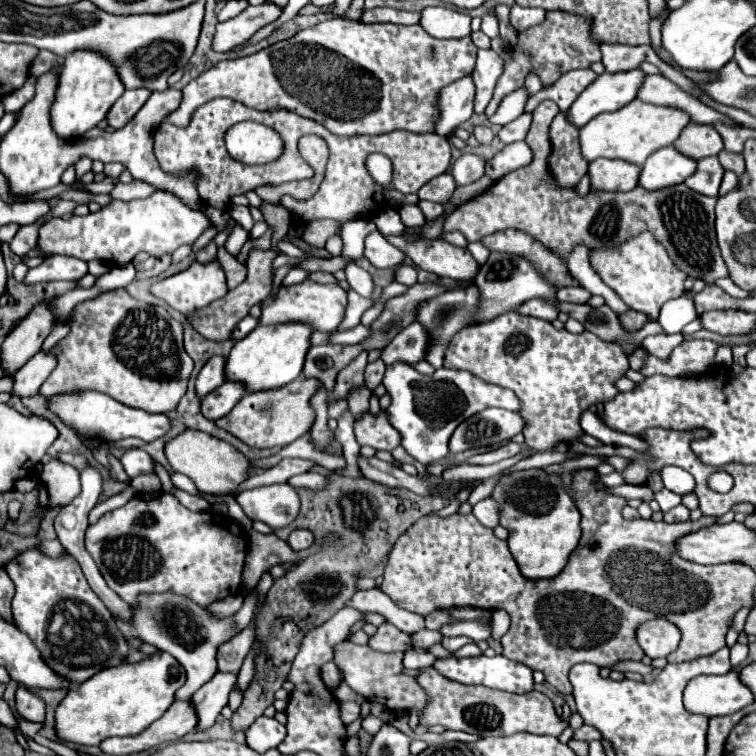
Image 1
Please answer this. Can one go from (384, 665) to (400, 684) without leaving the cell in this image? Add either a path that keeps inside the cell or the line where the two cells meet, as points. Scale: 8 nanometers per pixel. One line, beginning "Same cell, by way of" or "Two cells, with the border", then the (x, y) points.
Same cell, by way of (394, 680)

